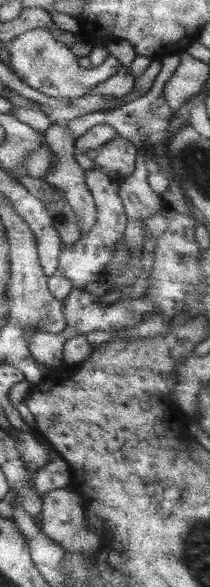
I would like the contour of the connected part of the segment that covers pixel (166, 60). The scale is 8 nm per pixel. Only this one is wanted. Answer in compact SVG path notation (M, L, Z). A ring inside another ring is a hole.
M175 52L170 56L164 57L162 59L161 70L155 78L150 90L140 98L122 104L119 108L112 111L95 111L89 114L79 115L73 120L68 121L67 128L72 132L75 141L79 137L82 137L82 135L84 135L84 133L86 133L91 127L105 123L106 125L114 127L120 136L132 141L138 149L140 147L146 147L153 134L167 129L168 122L175 114L164 99L163 89L168 79L172 77L174 70L179 66L180 62L180 54L175 54Z

